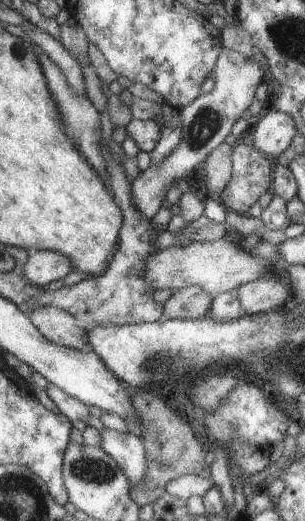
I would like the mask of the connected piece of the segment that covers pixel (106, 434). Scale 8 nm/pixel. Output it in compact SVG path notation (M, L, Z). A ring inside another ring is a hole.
M109 428L101 429L99 448L113 457L130 483L143 483L145 475L145 449L141 439L131 433L119 433Z

